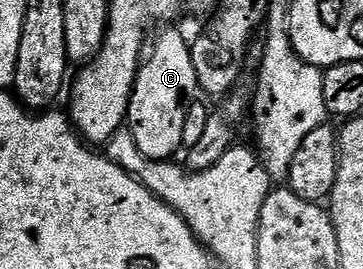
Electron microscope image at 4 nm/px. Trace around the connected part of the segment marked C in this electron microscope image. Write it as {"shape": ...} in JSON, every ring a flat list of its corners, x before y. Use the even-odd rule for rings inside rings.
{"shape":[[165,27,157,42,148,50,140,63,130,95,127,128,135,139,139,151,147,159,167,161,176,158,177,149,183,146,183,123,187,123,187,111,193,96,198,96,199,86,195,75,195,63,190,42,175,27]]}

